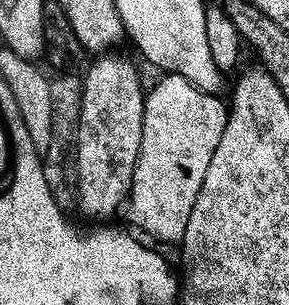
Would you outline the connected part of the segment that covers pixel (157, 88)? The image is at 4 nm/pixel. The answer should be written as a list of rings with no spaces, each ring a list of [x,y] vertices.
[[[166,73],[161,78],[144,95],[143,140],[129,189],[127,211],[129,210],[130,224],[138,226],[143,233],[150,234],[161,242],[177,244],[185,234],[191,208],[195,208],[195,200],[203,188],[203,176],[207,176],[211,156],[215,156],[215,148],[219,148],[219,139],[223,136],[228,118],[228,105],[223,104],[216,93],[199,89],[181,75]]]

